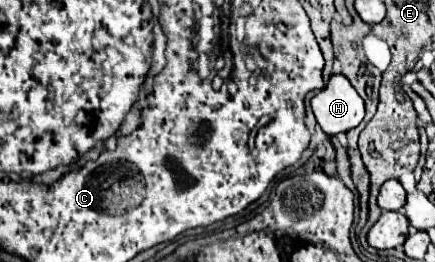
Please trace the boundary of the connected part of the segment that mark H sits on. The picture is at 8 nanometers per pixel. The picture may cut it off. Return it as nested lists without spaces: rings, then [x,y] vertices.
[[[332,75],[328,85],[310,99],[312,113],[326,135],[346,133],[364,119],[364,101],[344,75]]]

